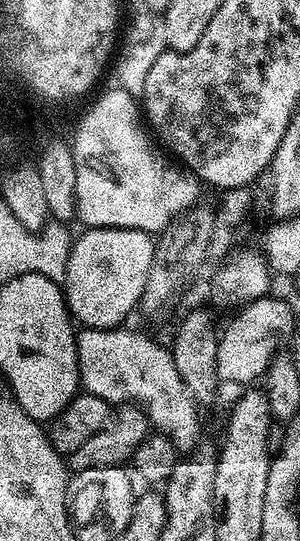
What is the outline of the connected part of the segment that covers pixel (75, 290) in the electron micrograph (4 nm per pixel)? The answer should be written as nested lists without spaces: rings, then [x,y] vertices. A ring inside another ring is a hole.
[[[90,227],[81,232],[72,240],[62,280],[68,314],[81,328],[119,327],[140,306],[146,273],[154,261],[153,236],[129,227]]]

